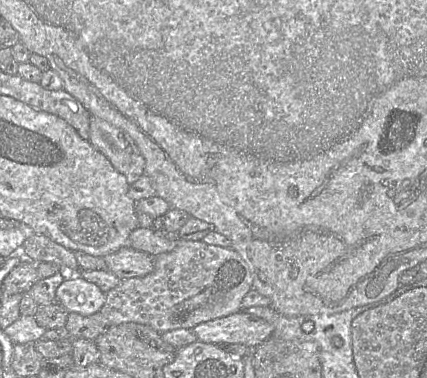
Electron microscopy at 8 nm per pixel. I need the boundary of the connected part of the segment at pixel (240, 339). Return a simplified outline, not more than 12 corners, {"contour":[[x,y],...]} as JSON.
{"contour":[[245,311],[206,321],[197,340],[255,348],[274,327]]}

